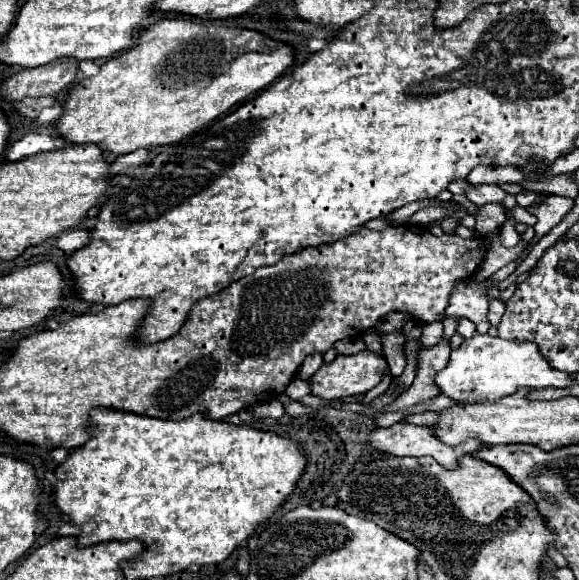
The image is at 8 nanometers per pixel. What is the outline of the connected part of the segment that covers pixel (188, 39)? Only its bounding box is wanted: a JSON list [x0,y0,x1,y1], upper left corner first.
[56,19,294,153]

